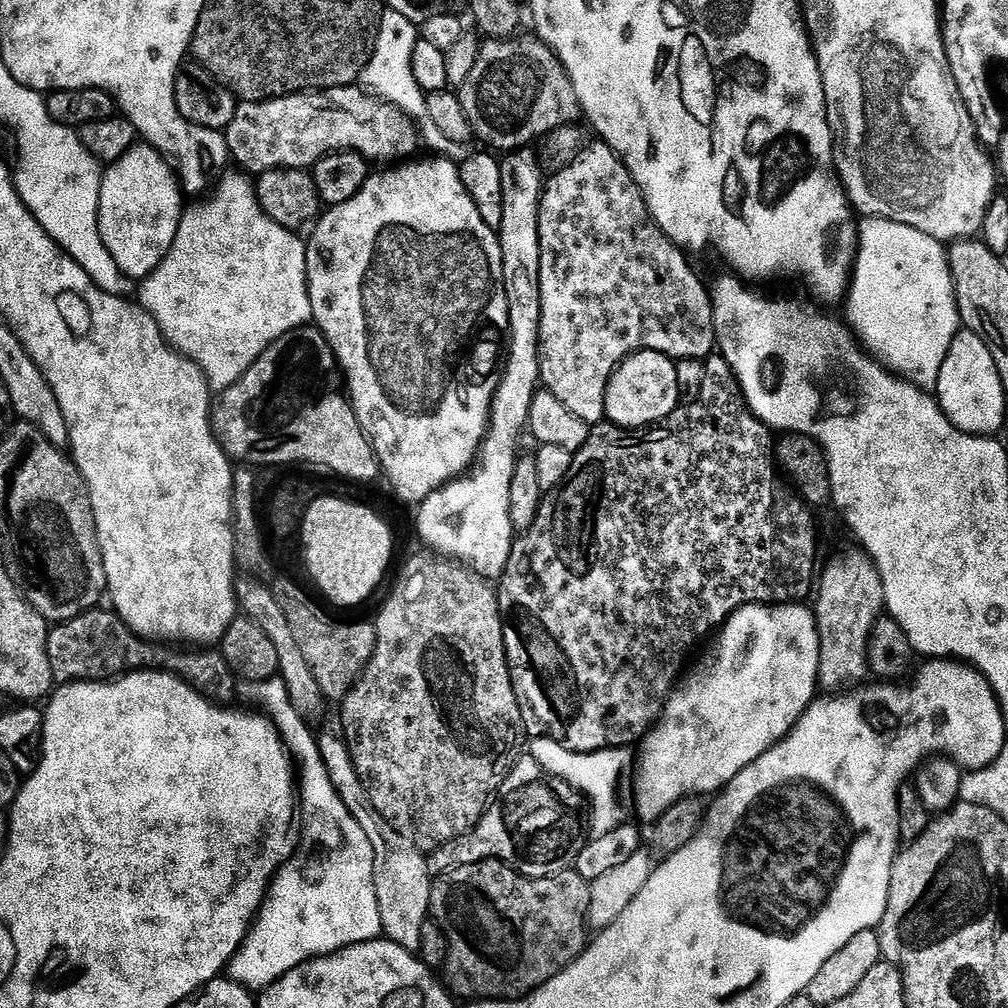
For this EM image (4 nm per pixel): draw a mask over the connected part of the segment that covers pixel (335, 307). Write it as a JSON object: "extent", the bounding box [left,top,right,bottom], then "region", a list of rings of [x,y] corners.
{"extent":[306,159,508,506],"region":[[[413,159],[399,166],[385,167],[388,168],[385,172],[373,171],[362,186],[362,190],[358,190],[358,194],[354,194],[350,202],[331,205],[315,221],[311,229],[312,237],[307,237],[306,240],[308,293],[312,303],[312,320],[335,352],[346,381],[352,409],[362,430],[368,435],[368,441],[372,443],[372,449],[376,452],[383,475],[386,480],[388,476],[397,498],[405,500],[406,503],[412,504],[411,506],[418,506],[434,489],[455,479],[461,475],[462,470],[469,467],[486,431],[492,396],[499,384],[499,375],[496,371],[500,360],[500,348],[494,344],[452,344],[452,336],[456,336],[456,328],[458,328],[458,308],[464,308],[464,296],[472,296],[472,284],[476,284],[476,288],[484,284],[484,288],[492,292],[492,300],[496,300],[495,305],[498,309],[508,307],[503,286],[501,237],[490,226],[486,226],[486,222],[482,222],[482,214],[478,214],[478,206],[474,206],[470,194],[466,194],[466,186],[462,186],[459,167],[449,159],[435,159]]]}

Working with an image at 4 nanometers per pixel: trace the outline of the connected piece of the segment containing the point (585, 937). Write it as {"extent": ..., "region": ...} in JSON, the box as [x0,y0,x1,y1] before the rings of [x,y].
{"extent":[430,859,590,1002],"region":[[[491,859],[459,865],[435,877],[430,916],[442,926],[448,939],[448,961],[442,969],[448,991],[453,997],[469,1002],[492,1000],[496,996],[520,996],[520,992],[530,995],[584,953],[590,939],[589,910],[590,884],[575,870],[533,878],[513,871],[501,860]]]}

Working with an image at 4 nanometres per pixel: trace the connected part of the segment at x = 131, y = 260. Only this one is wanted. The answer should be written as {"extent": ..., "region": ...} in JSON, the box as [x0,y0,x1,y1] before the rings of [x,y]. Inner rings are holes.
{"extent":[99,144,184,280],"region":[[[137,144],[103,173],[102,190],[99,192],[99,234],[104,252],[117,263],[124,276],[133,280],[144,279],[164,261],[177,234],[184,213],[184,196],[179,180],[169,161],[149,144]]]}

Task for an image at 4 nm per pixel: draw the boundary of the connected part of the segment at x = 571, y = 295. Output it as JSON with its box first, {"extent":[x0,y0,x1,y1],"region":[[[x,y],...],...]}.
{"extent":[540,142,716,426],"region":[[[603,142],[589,143],[588,147],[558,174],[548,176],[540,194],[540,293],[542,294],[542,314],[540,315],[540,384],[542,388],[558,398],[571,414],[580,418],[589,426],[605,423],[606,386],[612,377],[612,371],[625,358],[634,352],[661,352],[663,356],[671,356],[673,360],[707,360],[713,355],[716,343],[716,327],[712,321],[712,297],[709,289],[704,288],[700,276],[688,265],[689,257],[685,249],[675,242],[656,225],[646,202],[642,198],[642,190],[634,182],[630,170],[616,157],[615,150]]]}

